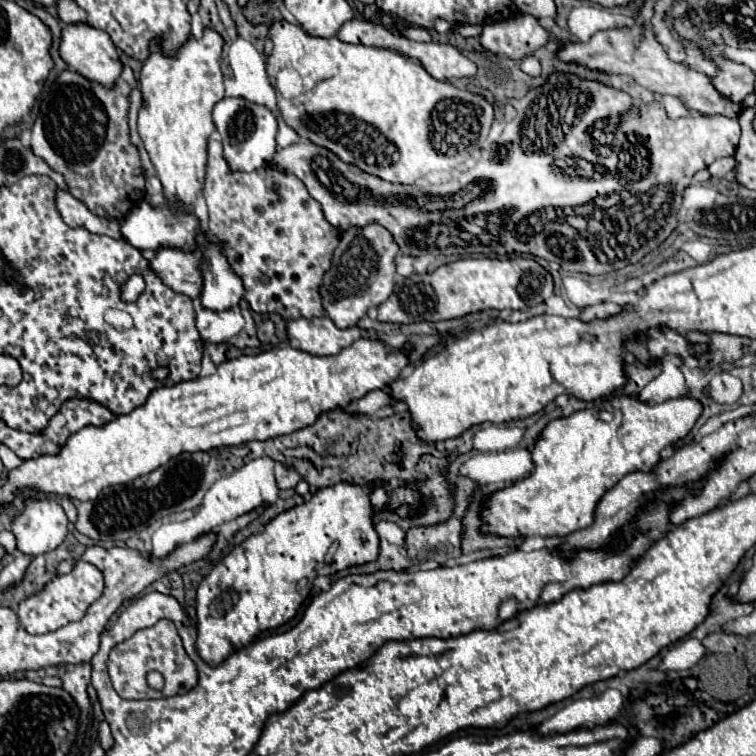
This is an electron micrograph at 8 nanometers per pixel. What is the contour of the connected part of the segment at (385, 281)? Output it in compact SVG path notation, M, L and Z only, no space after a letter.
M372 223L366 227L348 227L346 231L342 231L340 245L336 247L332 257L332 267L324 275L324 285L320 289L326 315L340 329L354 327L370 307L378 307L390 297L396 283L394 257L398 253L398 243L382 225Z

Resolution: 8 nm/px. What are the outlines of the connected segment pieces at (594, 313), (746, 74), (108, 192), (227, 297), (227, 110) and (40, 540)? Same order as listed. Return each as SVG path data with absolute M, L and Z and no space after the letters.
M598 303L598 305L590 305L590 307L584 307L580 311L580 319L582 321L592 321L592 319L604 319L604 317L610 317L610 315L616 315L620 313L620 305L616 303Z
M720 56L713 57L713 61L722 69L722 73L712 79L720 93L732 97L732 101L744 101L744 97L754 91L754 71L748 65Z
M126 65L120 79L116 81L116 87L112 91L104 89L100 83L94 83L94 81L88 81L84 79L82 75L74 73L74 71L62 71L56 79L56 83L50 87L48 93L44 93L42 101L40 101L40 115L32 127L32 153L40 159L44 159L56 173L62 173L64 175L64 181L68 185L68 191L74 195L74 197L80 197L80 201L84 201L88 205L88 209L100 217L106 217L106 219L116 219L116 221L122 221L142 199L144 199L144 175L142 175L142 167L140 167L140 157L136 153L136 147L128 141L128 107L130 107L130 91L136 87L136 79L132 75L132 69Z
M212 243L212 257L202 259L204 287L200 301L212 311L226 311L238 305L244 295L242 281L228 269L228 261L220 253L220 245Z
M224 97L222 101L216 103L212 119L222 137L224 157L226 157L230 169L252 171L252 169L264 167L272 161L272 157L276 153L278 119L274 117L274 113L268 107L246 101L242 97Z
M54 499L30 501L14 519L12 533L18 541L18 551L42 555L54 551L68 535L68 517Z

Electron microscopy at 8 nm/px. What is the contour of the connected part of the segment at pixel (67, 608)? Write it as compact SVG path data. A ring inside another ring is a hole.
M76 559L76 563L74 563L70 573L52 577L44 585L42 591L26 597L18 605L18 619L20 619L22 627L28 633L55 631L59 627L66 625L67 622L75 622L82 619L87 611L87 607L92 604L92 601L96 601L96 597L102 593L102 587L104 587L102 573L94 565Z

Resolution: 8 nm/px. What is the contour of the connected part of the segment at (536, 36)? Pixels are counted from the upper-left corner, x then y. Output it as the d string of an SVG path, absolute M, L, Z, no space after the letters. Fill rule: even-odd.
M516 15L508 21L496 21L484 25L480 33L480 45L494 55L506 55L510 59L532 55L536 49L550 41L550 33L532 15Z

